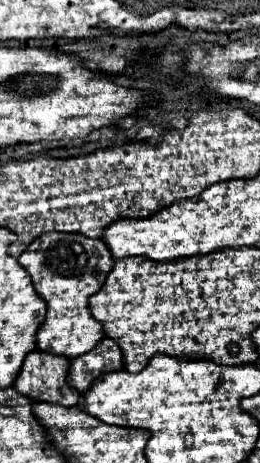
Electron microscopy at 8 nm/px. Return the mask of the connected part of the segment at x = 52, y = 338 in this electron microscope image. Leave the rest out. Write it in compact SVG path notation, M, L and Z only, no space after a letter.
M44 232L20 254L18 262L32 278L34 290L44 298L48 312L46 320L36 332L36 346L42 352L76 358L90 352L102 338L102 324L92 318L88 310L88 296L98 292L114 264L110 250L102 240L88 238L76 232Z

